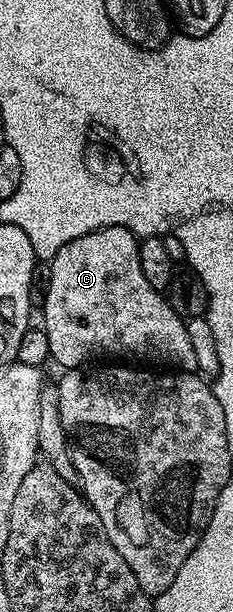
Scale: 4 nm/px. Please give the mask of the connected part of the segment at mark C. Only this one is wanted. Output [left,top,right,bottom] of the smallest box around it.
[43,227,197,373]

